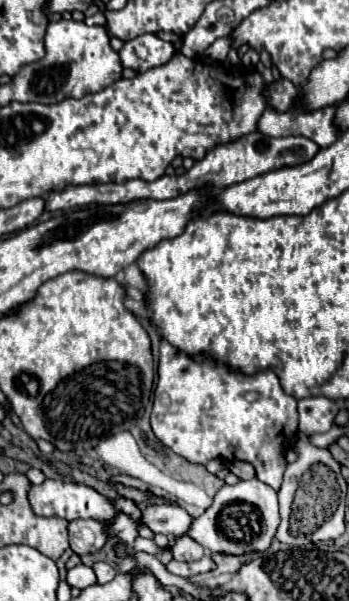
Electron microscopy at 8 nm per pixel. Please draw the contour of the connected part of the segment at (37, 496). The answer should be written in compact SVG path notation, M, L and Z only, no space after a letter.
M62 478L56 480L44 480L40 486L30 488L30 504L38 516L60 516L66 520L76 518L94 518L94 520L108 520L114 518L114 506L108 502L102 494L98 494L94 488L80 486L76 482L68 482Z

